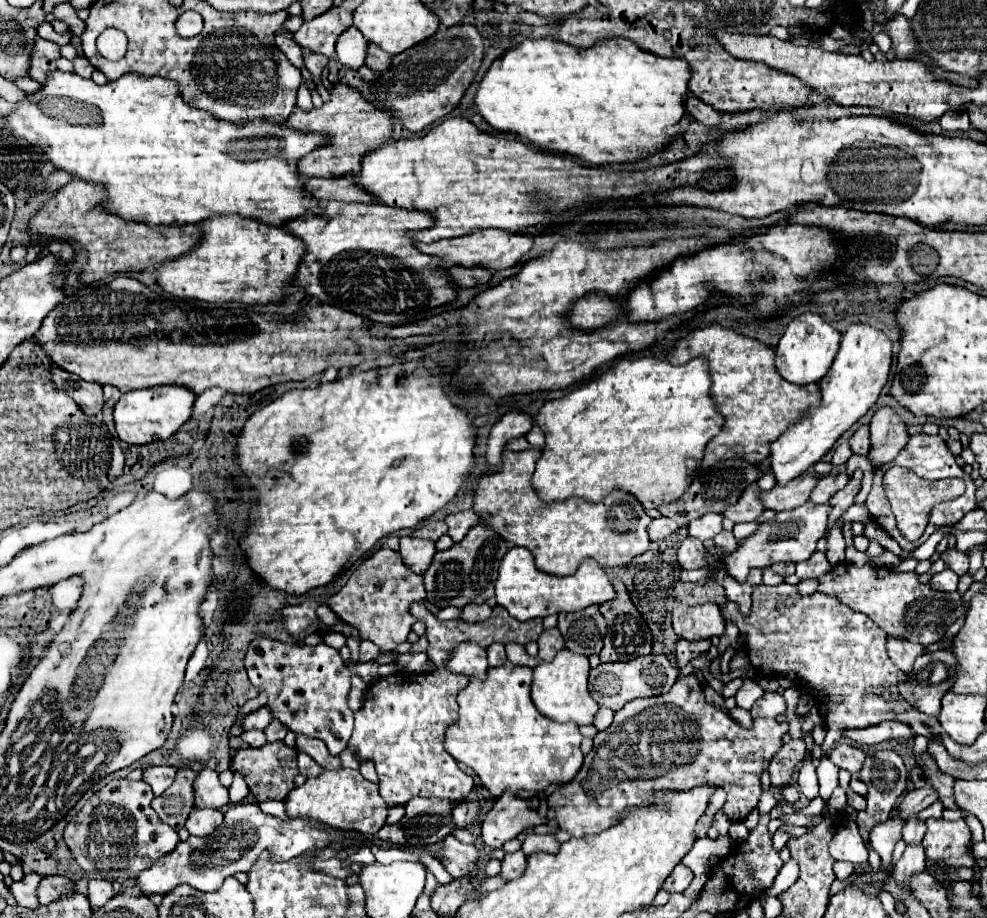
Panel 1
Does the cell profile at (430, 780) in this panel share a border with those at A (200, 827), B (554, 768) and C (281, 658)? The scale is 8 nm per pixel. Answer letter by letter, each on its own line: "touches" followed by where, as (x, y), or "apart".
A: apart
B: touches (454, 723)
C: touches (352, 729)

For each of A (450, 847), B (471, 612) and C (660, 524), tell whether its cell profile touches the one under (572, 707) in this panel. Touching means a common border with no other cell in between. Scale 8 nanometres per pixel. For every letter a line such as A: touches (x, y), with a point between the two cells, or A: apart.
A: apart
B: apart
C: apart

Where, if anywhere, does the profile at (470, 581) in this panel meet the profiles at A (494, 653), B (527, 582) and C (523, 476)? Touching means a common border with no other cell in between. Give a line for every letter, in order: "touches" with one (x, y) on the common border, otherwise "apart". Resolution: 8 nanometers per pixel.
A: apart
B: touches (497, 573)
C: touches (496, 531)

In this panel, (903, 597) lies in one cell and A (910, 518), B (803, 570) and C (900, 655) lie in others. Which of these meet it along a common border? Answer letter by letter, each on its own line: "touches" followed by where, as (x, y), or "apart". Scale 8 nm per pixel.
A: apart
B: touches (825, 572)
C: touches (908, 640)

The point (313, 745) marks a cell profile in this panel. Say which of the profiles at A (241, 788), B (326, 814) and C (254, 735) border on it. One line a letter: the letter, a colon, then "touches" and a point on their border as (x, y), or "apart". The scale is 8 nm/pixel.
A: apart
B: touches (331, 768)
C: apart

